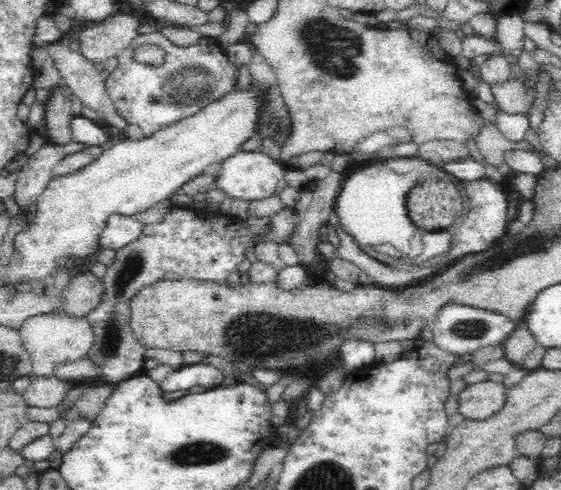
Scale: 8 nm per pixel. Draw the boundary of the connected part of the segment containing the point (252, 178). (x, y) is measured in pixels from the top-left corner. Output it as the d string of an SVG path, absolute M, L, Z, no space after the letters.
M240 149L223 162L218 174L218 186L225 194L236 198L258 199L275 193L280 180L290 168L262 151Z

